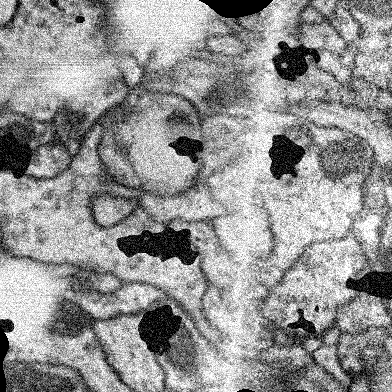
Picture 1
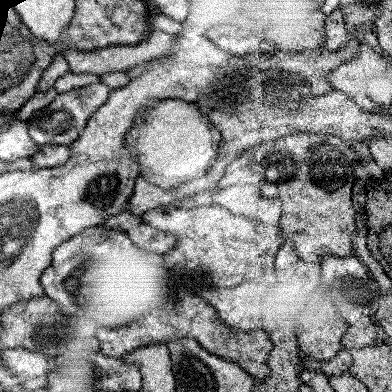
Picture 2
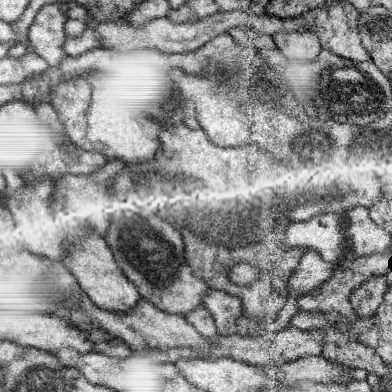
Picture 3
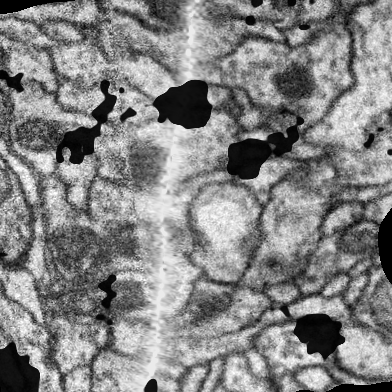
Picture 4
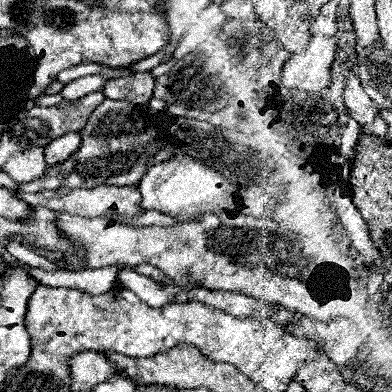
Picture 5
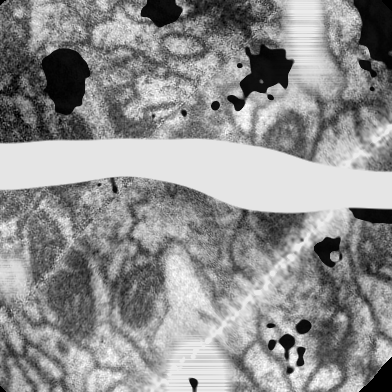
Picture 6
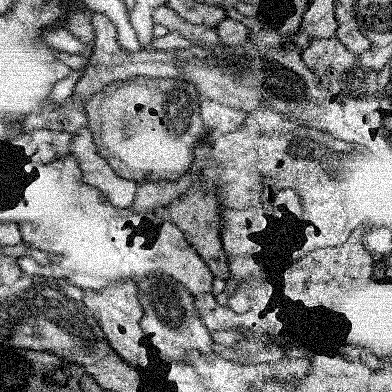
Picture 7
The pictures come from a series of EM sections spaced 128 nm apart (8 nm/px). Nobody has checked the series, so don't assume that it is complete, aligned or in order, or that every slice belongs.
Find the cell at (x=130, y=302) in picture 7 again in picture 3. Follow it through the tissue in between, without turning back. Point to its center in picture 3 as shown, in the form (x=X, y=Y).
(x=92, y=263)

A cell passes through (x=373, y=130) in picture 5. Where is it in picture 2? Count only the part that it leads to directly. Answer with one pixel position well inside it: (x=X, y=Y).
(x=389, y=156)

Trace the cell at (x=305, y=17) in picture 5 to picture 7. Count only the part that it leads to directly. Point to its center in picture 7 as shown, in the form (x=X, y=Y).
(x=331, y=61)

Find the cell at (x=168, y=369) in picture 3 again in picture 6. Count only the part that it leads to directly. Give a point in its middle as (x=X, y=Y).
(x=344, y=22)

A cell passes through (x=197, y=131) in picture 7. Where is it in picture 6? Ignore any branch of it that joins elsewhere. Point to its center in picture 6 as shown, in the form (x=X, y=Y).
(x=171, y=309)

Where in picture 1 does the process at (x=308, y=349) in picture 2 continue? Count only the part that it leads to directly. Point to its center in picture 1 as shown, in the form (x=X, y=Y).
(x=306, y=304)

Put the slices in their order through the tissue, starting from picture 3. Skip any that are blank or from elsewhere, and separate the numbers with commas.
3, 6, 7, 1, 2, 4, 5

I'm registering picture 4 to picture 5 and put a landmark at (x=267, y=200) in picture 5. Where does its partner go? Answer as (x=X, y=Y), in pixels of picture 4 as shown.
(x=130, y=212)

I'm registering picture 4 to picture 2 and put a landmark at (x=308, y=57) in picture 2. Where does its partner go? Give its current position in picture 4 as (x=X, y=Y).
(x=100, y=355)

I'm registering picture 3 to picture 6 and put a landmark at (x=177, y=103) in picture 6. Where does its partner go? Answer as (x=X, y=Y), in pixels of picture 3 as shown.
(x=273, y=235)

